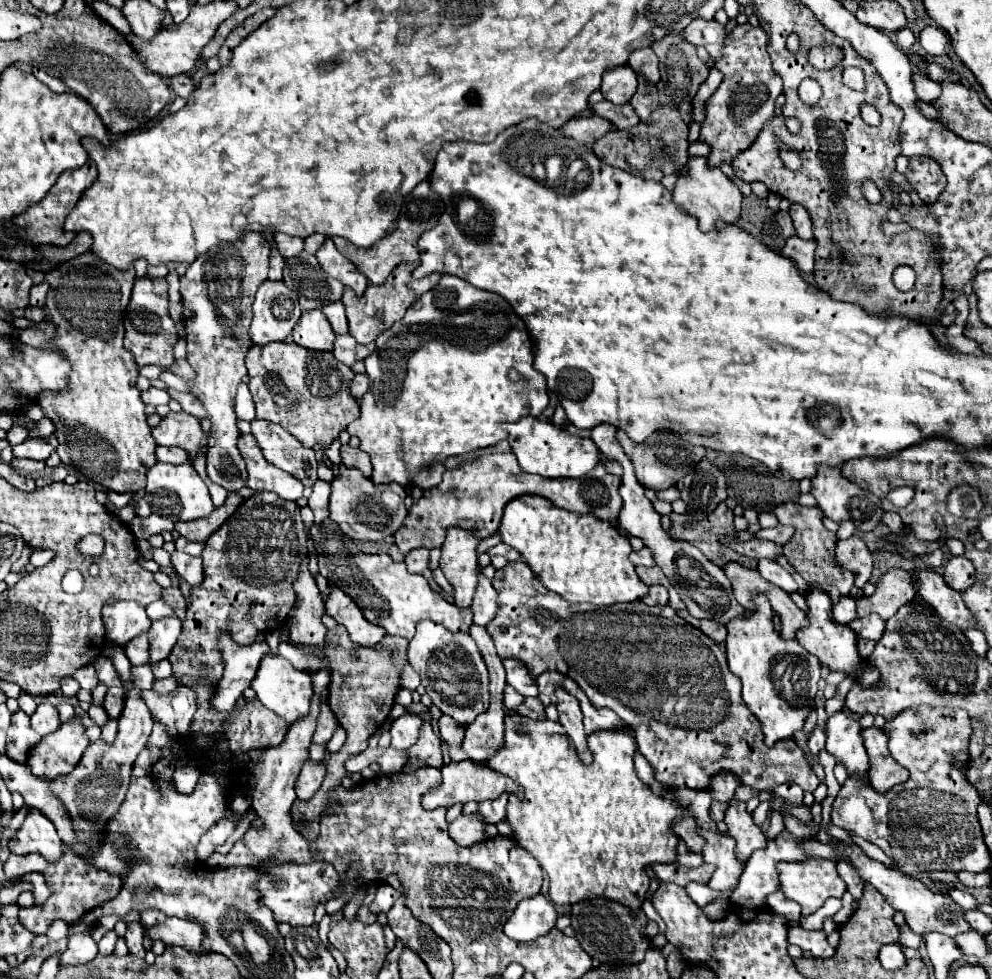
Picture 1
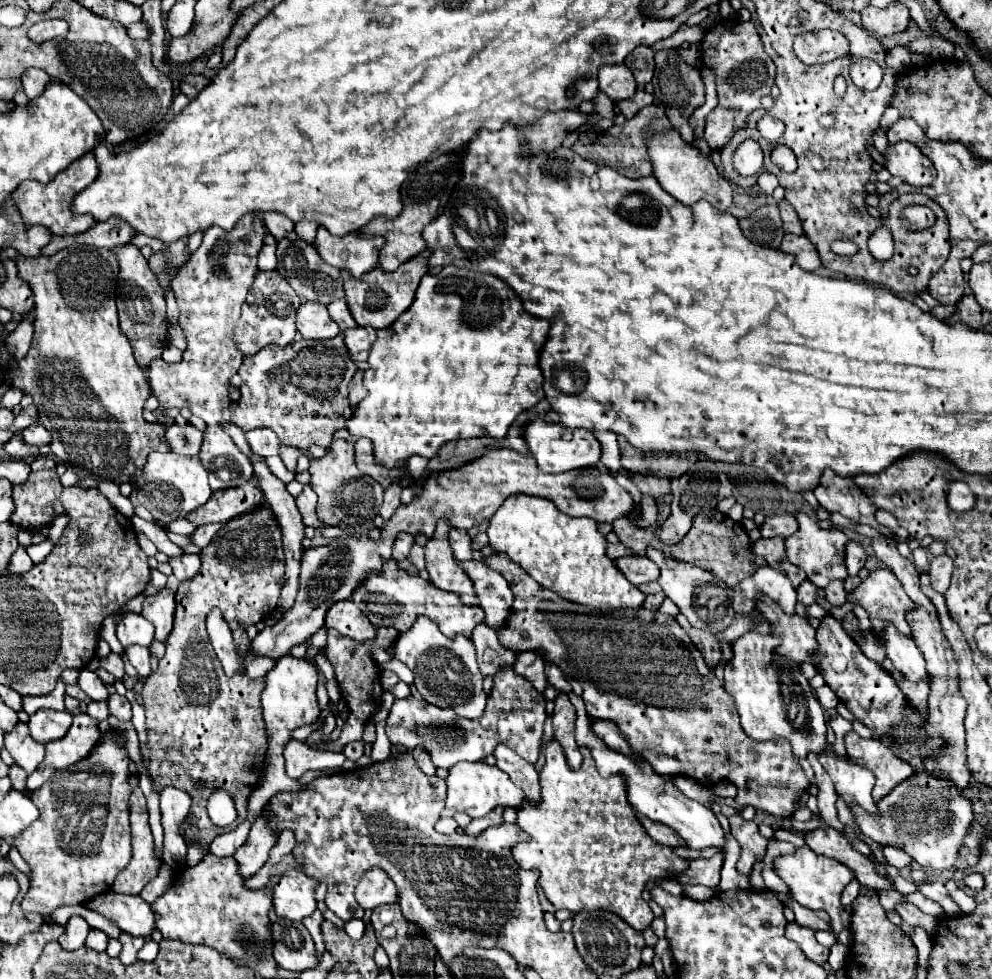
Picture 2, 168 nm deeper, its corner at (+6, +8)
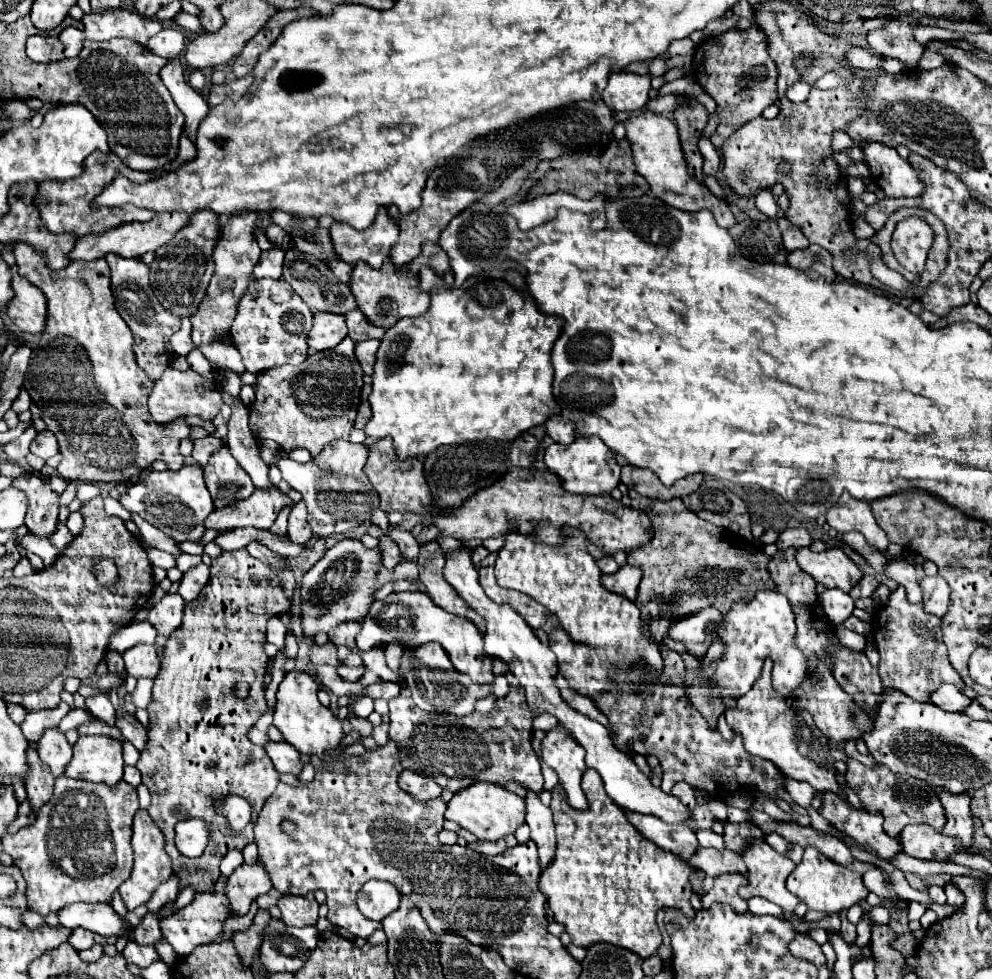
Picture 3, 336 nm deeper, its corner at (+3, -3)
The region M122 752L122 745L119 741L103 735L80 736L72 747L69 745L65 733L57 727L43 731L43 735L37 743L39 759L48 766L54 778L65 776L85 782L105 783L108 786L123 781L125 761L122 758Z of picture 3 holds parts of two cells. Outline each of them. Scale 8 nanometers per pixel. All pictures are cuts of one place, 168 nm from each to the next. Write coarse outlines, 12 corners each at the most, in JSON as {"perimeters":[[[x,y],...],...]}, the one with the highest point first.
{"perimeters":[[[57,727],[43,731],[37,753],[51,775],[63,776],[73,747]],[[80,736],[63,776],[123,781],[122,745]]]}

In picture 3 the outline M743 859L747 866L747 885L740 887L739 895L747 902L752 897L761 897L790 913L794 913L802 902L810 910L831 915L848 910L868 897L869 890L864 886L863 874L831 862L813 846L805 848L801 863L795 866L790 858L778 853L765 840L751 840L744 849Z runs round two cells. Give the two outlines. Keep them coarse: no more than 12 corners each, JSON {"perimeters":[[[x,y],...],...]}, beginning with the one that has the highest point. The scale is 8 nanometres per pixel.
{"perimeters":[[[765,840],[743,852],[747,885],[761,897],[794,913],[801,901],[785,885],[794,862]],[[813,846],[785,885],[808,909],[839,914],[865,900],[863,874]]]}

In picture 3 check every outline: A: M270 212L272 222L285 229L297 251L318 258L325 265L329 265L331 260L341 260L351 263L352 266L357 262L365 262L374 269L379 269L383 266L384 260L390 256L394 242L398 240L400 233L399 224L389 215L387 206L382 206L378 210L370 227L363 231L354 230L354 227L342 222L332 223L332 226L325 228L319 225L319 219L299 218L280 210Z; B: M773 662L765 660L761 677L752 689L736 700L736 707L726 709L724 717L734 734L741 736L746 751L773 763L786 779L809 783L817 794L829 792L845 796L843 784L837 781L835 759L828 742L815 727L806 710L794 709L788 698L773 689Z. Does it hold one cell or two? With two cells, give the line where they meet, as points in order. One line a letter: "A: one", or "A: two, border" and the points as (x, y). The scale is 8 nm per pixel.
A: two, border (329, 228), (330, 243), (339, 259)
B: one

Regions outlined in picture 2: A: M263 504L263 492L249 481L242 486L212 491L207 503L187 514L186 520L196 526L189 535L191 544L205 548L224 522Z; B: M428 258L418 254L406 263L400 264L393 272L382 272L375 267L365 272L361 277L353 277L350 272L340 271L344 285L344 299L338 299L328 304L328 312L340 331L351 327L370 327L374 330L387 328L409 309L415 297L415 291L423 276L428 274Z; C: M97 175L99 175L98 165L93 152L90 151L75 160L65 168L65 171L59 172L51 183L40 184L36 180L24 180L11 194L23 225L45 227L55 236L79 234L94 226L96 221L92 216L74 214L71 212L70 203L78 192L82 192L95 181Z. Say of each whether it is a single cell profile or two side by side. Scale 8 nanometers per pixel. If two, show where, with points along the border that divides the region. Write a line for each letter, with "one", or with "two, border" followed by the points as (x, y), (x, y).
A: two, border (223, 523), (212, 522), (196, 527)
B: two, border (345, 299), (350, 315), (358, 326)
C: one

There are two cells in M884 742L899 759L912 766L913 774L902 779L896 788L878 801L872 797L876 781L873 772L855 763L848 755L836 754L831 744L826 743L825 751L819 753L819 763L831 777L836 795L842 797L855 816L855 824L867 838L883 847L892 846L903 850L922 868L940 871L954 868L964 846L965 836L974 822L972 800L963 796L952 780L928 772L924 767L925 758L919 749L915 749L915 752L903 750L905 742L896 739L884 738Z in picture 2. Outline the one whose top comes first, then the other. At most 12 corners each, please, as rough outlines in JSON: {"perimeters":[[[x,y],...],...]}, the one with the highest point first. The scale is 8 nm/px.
{"perimeters":[[[884,738],[912,766],[878,814],[847,805],[867,838],[922,868],[954,868],[972,800],[928,772],[919,749]],[[828,743],[818,759],[831,777],[836,795],[870,814],[871,770]]]}

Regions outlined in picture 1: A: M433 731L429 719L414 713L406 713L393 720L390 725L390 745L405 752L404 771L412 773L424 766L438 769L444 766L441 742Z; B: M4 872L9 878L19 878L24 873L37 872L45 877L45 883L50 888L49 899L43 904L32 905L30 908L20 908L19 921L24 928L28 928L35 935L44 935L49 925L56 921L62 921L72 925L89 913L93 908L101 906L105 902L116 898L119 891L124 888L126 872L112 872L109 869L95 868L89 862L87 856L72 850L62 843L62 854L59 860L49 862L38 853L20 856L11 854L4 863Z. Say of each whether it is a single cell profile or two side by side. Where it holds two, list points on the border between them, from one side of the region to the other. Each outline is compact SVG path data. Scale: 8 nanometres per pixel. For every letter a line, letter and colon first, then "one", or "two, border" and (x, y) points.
A: two, border (425, 719), (422, 722), (417, 739), (403, 750)
B: one

